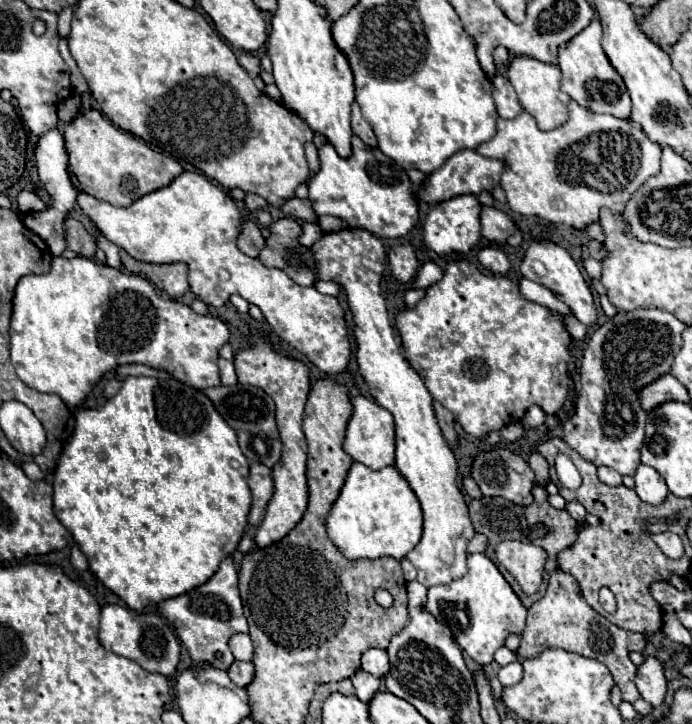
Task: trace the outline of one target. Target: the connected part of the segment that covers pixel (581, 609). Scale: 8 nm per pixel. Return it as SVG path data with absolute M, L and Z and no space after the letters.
M556 568L550 574L546 594L528 610L526 628L522 632L522 642L516 654L520 660L530 660L532 656L538 656L540 650L544 648L562 648L568 652L576 652L580 656L588 656L592 660L600 660L610 670L616 686L624 694L624 700L634 702L640 696L640 692L634 684L636 666L630 660L630 652L640 652L644 650L644 646L646 646L644 634L630 632L608 622L602 614L598 614L588 606L588 602L580 592L578 582L570 574Z

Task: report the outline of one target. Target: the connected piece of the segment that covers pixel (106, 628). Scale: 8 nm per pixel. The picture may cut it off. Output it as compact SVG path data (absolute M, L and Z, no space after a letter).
M108 604L102 608L100 618L100 644L118 656L134 660L148 672L158 672L162 676L172 676L178 666L180 642L174 630L158 612L134 612L130 608Z

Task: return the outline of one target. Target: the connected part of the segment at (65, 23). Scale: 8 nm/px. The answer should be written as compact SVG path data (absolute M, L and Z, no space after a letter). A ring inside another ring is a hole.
M74 6L66 12L62 12L60 16L58 16L58 36L60 38L66 38L68 36L68 32L70 32L70 18L72 18L72 10L74 10ZM70 14L70 16L68 16Z

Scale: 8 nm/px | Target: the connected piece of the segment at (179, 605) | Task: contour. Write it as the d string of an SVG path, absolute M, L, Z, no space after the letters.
M232 556L222 560L218 572L206 584L182 596L164 600L158 604L158 608L160 608L160 614L176 630L182 644L188 648L192 656L192 666L210 664L210 666L228 670L228 666L234 662L234 656L228 646L230 636L249 631L246 618L244 618L244 610L242 610L240 592L238 592L238 572L236 572L236 564Z

